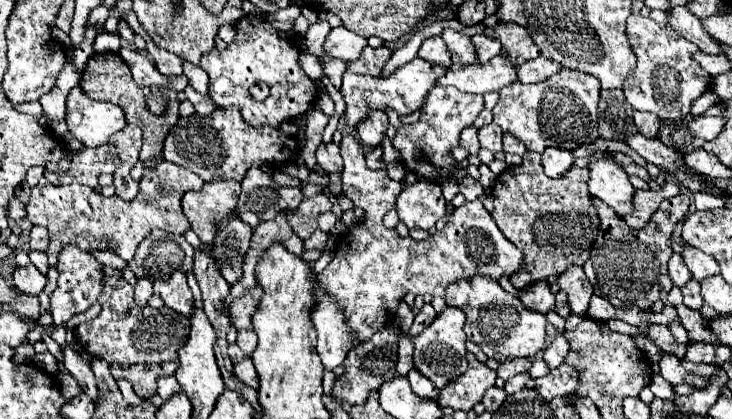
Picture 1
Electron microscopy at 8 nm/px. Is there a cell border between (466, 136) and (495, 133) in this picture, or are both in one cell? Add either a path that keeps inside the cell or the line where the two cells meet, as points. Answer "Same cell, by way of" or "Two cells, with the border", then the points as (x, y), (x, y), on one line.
Two cells, with the border (478, 130), (478, 140), (482, 148)

